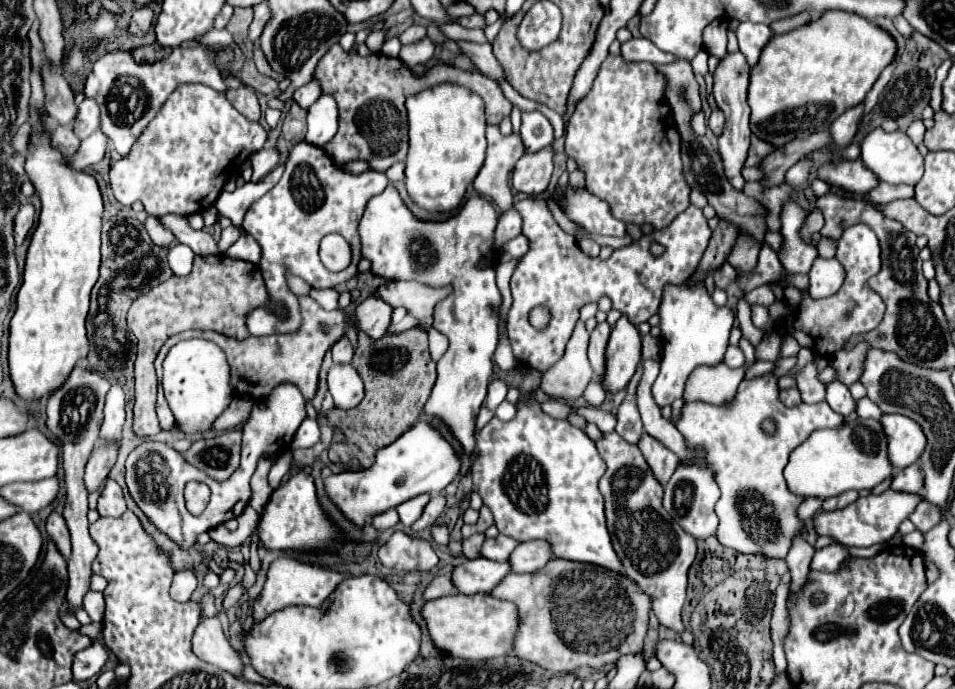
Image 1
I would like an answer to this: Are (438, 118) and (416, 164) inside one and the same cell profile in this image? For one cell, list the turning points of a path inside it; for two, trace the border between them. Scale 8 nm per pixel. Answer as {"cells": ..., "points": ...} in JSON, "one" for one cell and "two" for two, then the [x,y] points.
{"cells":"one","points":[[444,135],[425,156]]}

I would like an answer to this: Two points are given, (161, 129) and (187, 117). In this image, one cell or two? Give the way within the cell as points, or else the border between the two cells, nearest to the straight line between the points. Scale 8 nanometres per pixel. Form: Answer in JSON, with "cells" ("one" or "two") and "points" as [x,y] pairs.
{"cells":"one","points":[[167,136]]}

